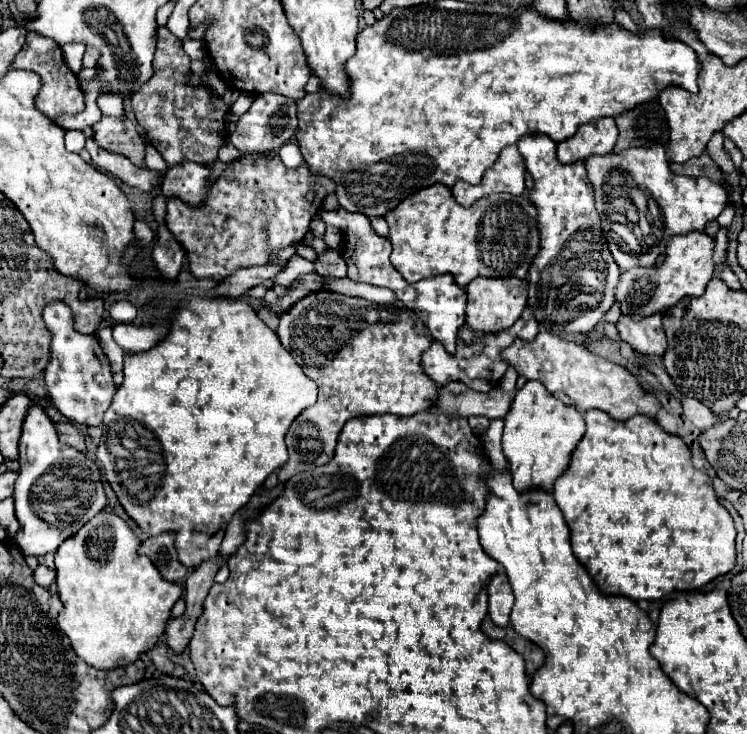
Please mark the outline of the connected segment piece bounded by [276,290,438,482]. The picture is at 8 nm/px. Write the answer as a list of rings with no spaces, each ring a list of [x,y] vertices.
[[[322,290],[292,306],[292,310],[280,318],[276,334],[304,374],[318,386],[316,404],[306,408],[286,434],[290,458],[278,472],[280,482],[288,482],[298,472],[330,462],[346,420],[386,412],[412,416],[432,408],[438,400],[438,384],[432,382],[420,366],[422,352],[428,350],[434,340],[416,326],[414,316],[396,306],[380,306],[364,298]]]

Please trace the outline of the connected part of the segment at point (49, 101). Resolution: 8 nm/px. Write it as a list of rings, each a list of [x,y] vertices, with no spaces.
[[[30,32],[28,35],[25,45],[12,62],[12,68],[30,70],[30,72],[36,72],[40,76],[42,86],[40,86],[40,92],[36,96],[36,108],[40,112],[44,112],[48,118],[56,118],[56,116],[68,114],[68,112],[82,112],[84,110],[84,94],[80,90],[80,82],[78,82],[76,74],[72,74],[70,68],[66,66],[60,46],[52,39],[35,32]]]

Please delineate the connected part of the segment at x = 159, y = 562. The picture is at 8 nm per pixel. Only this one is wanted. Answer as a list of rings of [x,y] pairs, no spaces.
[[[164,532],[160,536],[144,540],[140,544],[138,552],[148,556],[152,560],[152,564],[158,568],[158,572],[170,582],[180,582],[188,574],[188,570],[178,562],[178,554],[176,554],[176,548],[174,548],[174,534],[172,532]]]

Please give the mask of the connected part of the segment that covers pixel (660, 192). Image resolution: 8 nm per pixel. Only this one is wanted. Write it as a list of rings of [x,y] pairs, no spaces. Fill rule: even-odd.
[[[652,146],[652,148],[628,148],[620,154],[606,154],[606,156],[590,156],[586,160],[586,170],[588,170],[588,178],[590,184],[594,186],[594,190],[602,188],[606,174],[610,170],[622,170],[628,172],[636,186],[642,190],[652,192],[652,198],[656,200],[656,204],[660,204],[662,216],[664,216],[664,236],[674,236],[674,234],[684,234],[690,230],[702,232],[706,228],[708,222],[716,220],[720,216],[720,212],[724,210],[728,196],[726,190],[700,176],[700,178],[688,178],[688,176],[676,176],[670,172],[668,168],[668,160],[666,160],[666,152],[662,146]]]

